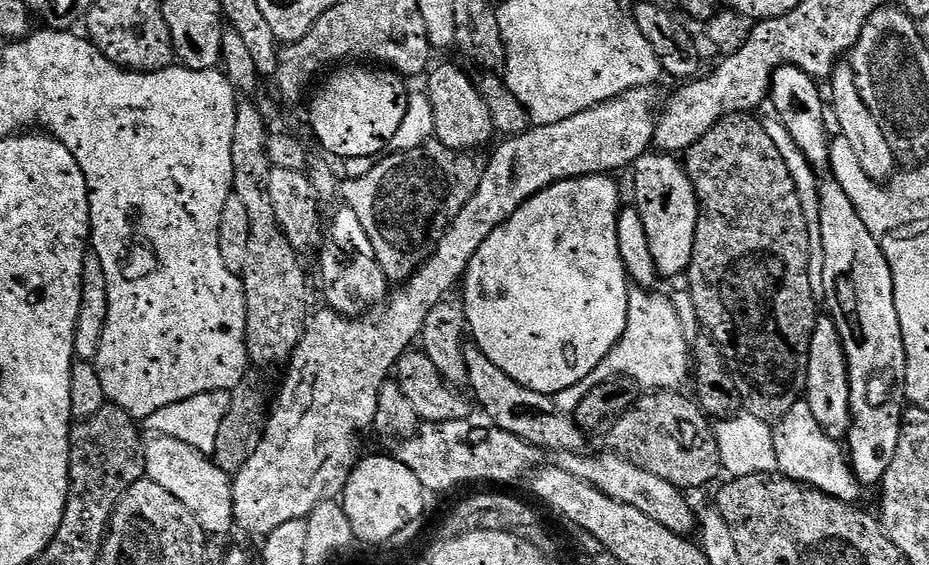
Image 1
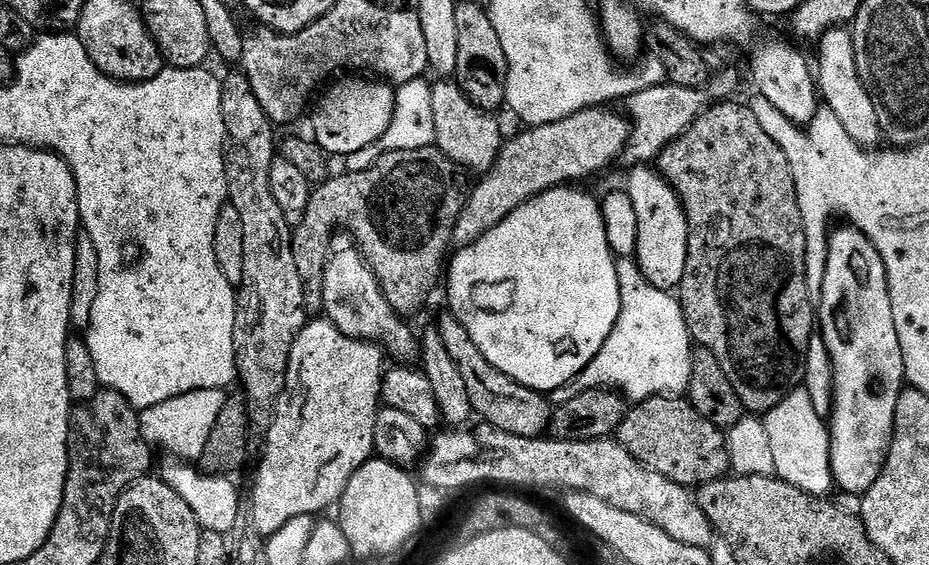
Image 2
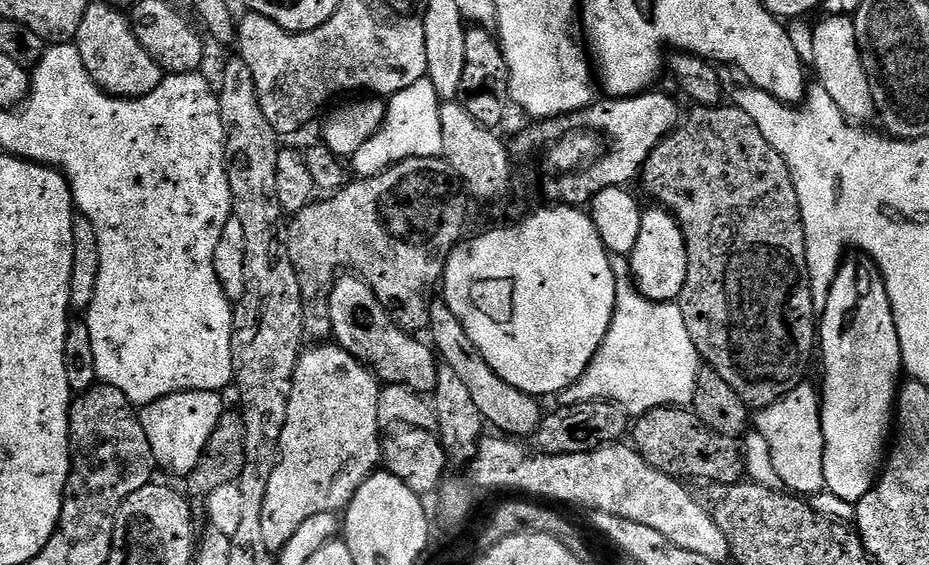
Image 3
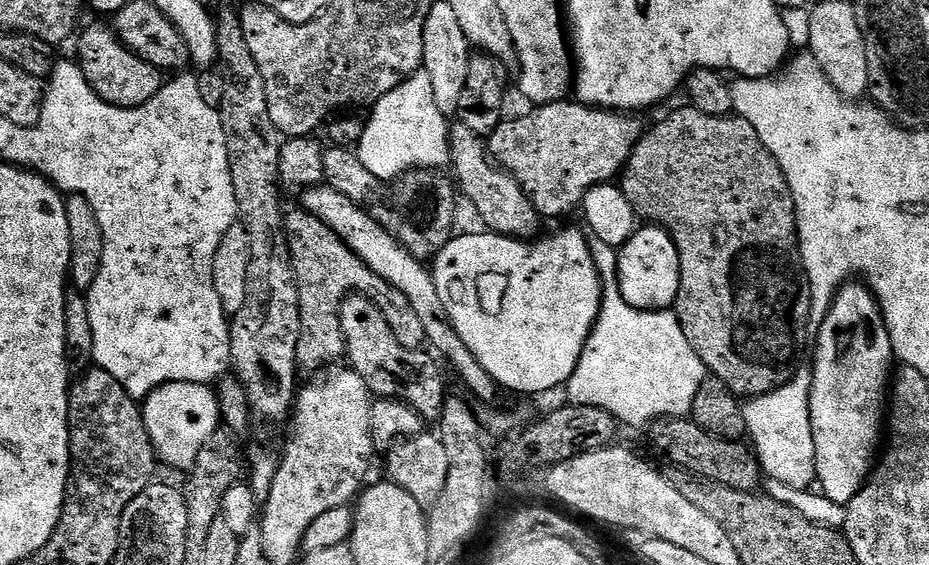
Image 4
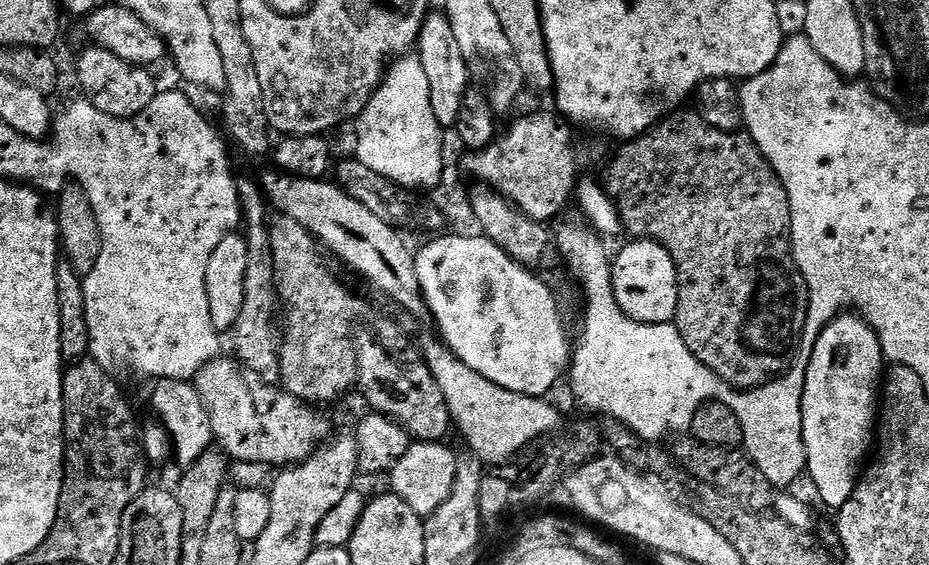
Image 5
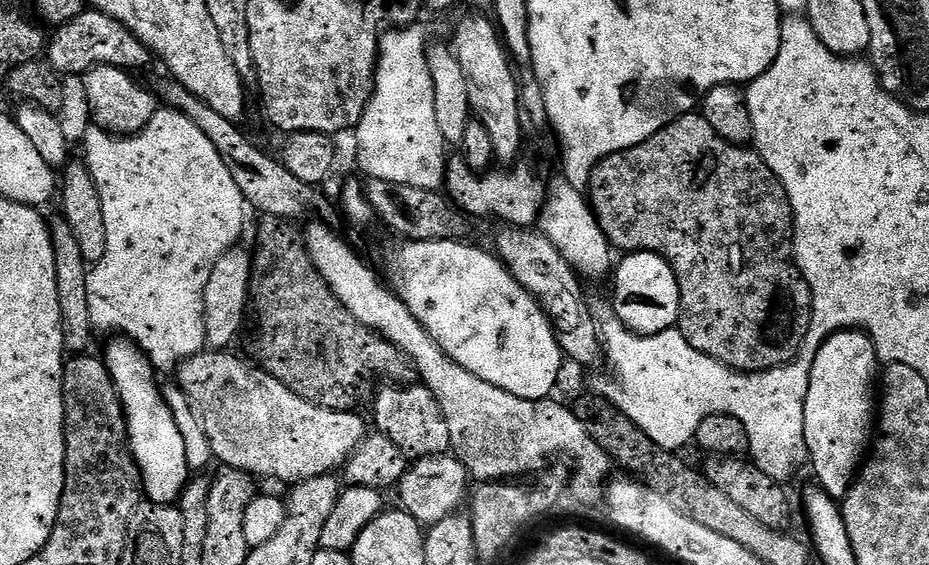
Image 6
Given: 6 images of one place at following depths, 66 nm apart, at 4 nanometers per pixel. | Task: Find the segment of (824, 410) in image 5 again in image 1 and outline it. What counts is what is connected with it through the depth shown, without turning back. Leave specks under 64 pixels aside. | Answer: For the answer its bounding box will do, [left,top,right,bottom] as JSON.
[818,175,906,485]

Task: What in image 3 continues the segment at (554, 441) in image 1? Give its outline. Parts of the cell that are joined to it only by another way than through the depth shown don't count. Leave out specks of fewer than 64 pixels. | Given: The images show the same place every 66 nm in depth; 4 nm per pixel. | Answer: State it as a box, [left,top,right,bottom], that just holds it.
[427,302,542,437]

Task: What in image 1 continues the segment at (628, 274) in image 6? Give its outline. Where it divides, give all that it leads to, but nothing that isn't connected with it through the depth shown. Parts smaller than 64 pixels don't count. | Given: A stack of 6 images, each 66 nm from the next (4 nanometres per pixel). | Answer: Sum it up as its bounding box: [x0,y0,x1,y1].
[630,150,700,277]

